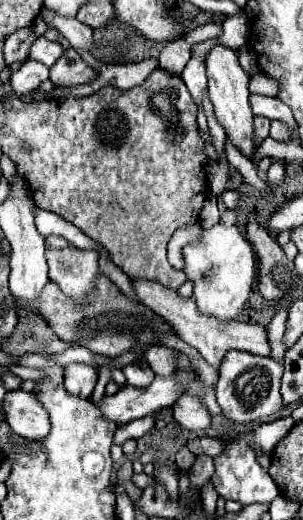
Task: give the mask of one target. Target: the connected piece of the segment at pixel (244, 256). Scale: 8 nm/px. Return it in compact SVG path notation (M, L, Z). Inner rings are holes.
M219 222L213 228L203 230L197 242L183 246L183 260L183 272L187 274L187 280L193 282L193 300L199 306L199 312L221 322L237 320L249 304L257 276L257 254L239 226L225 226Z

